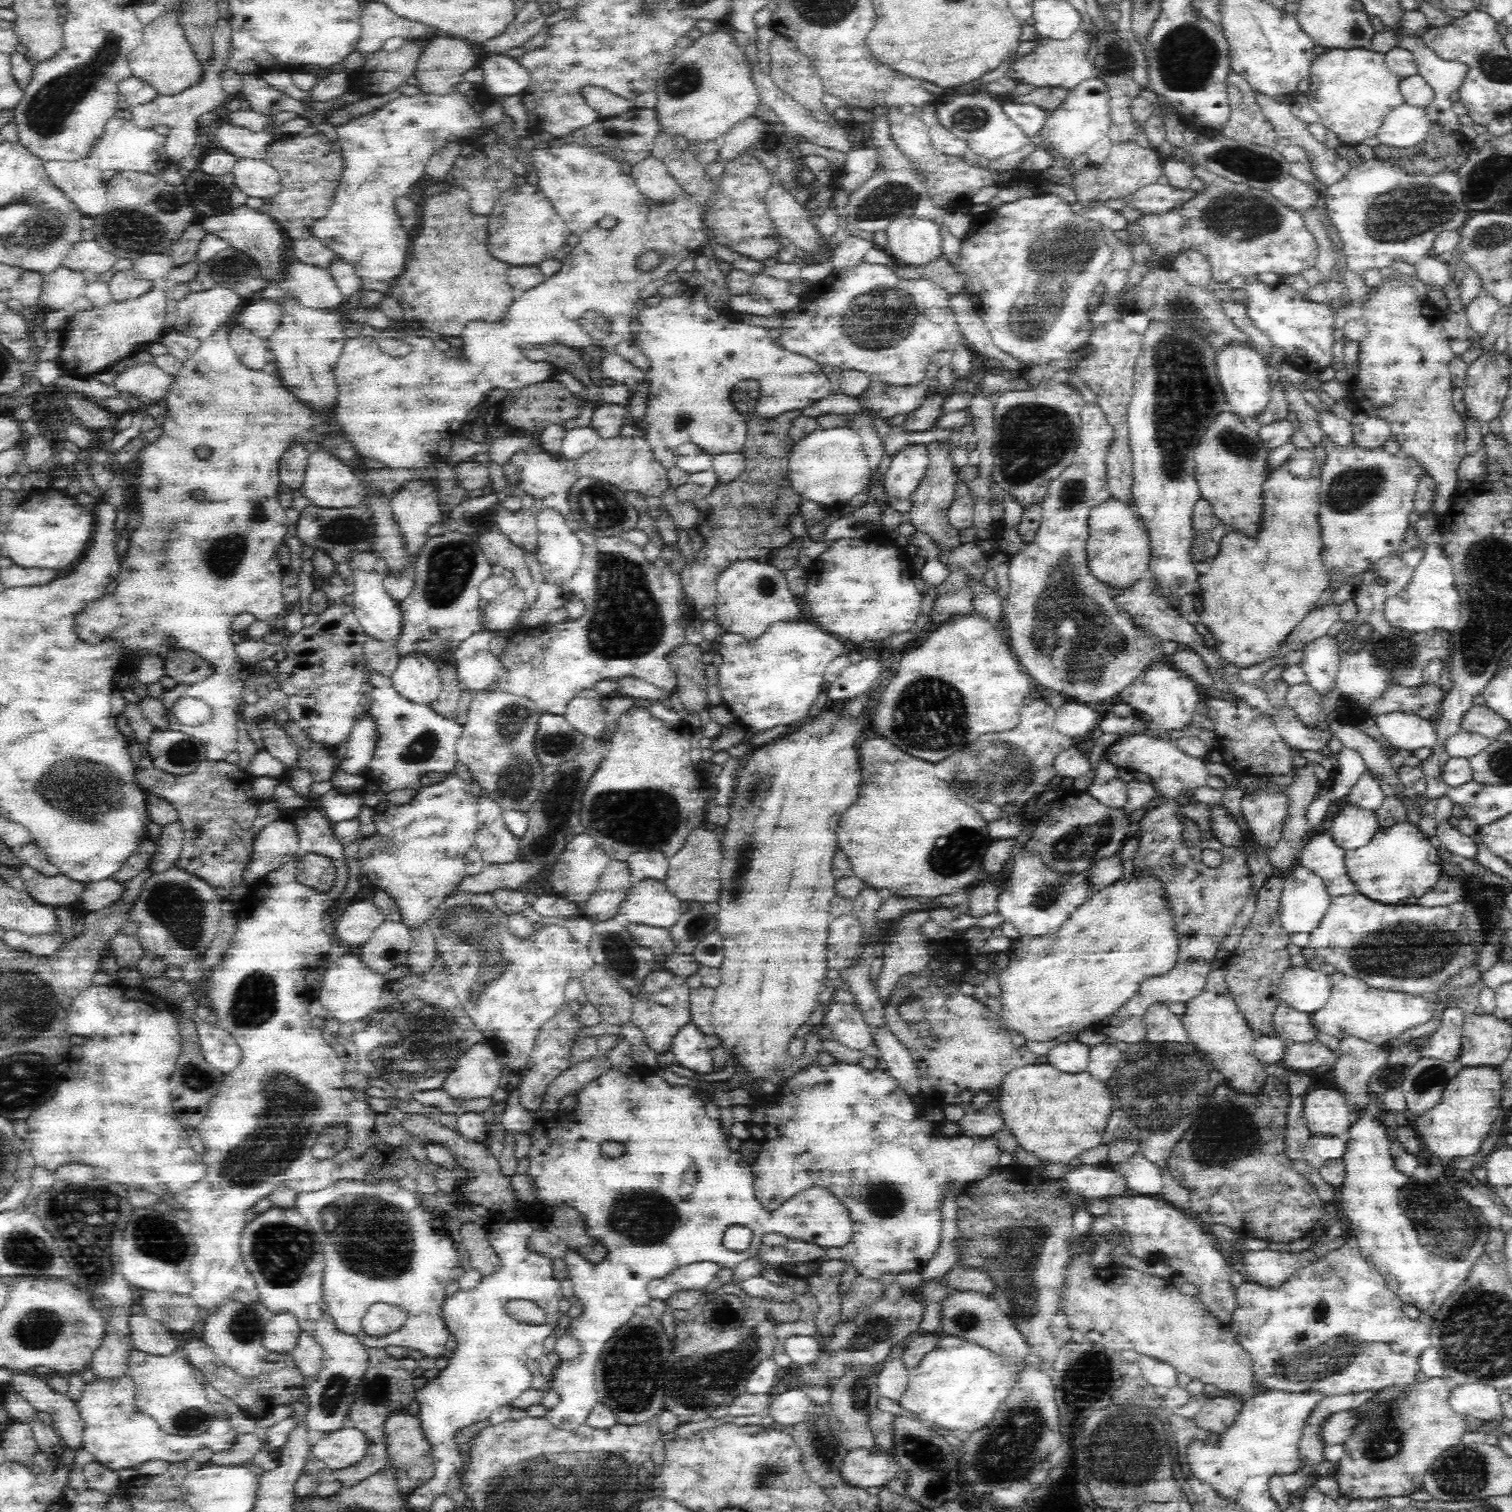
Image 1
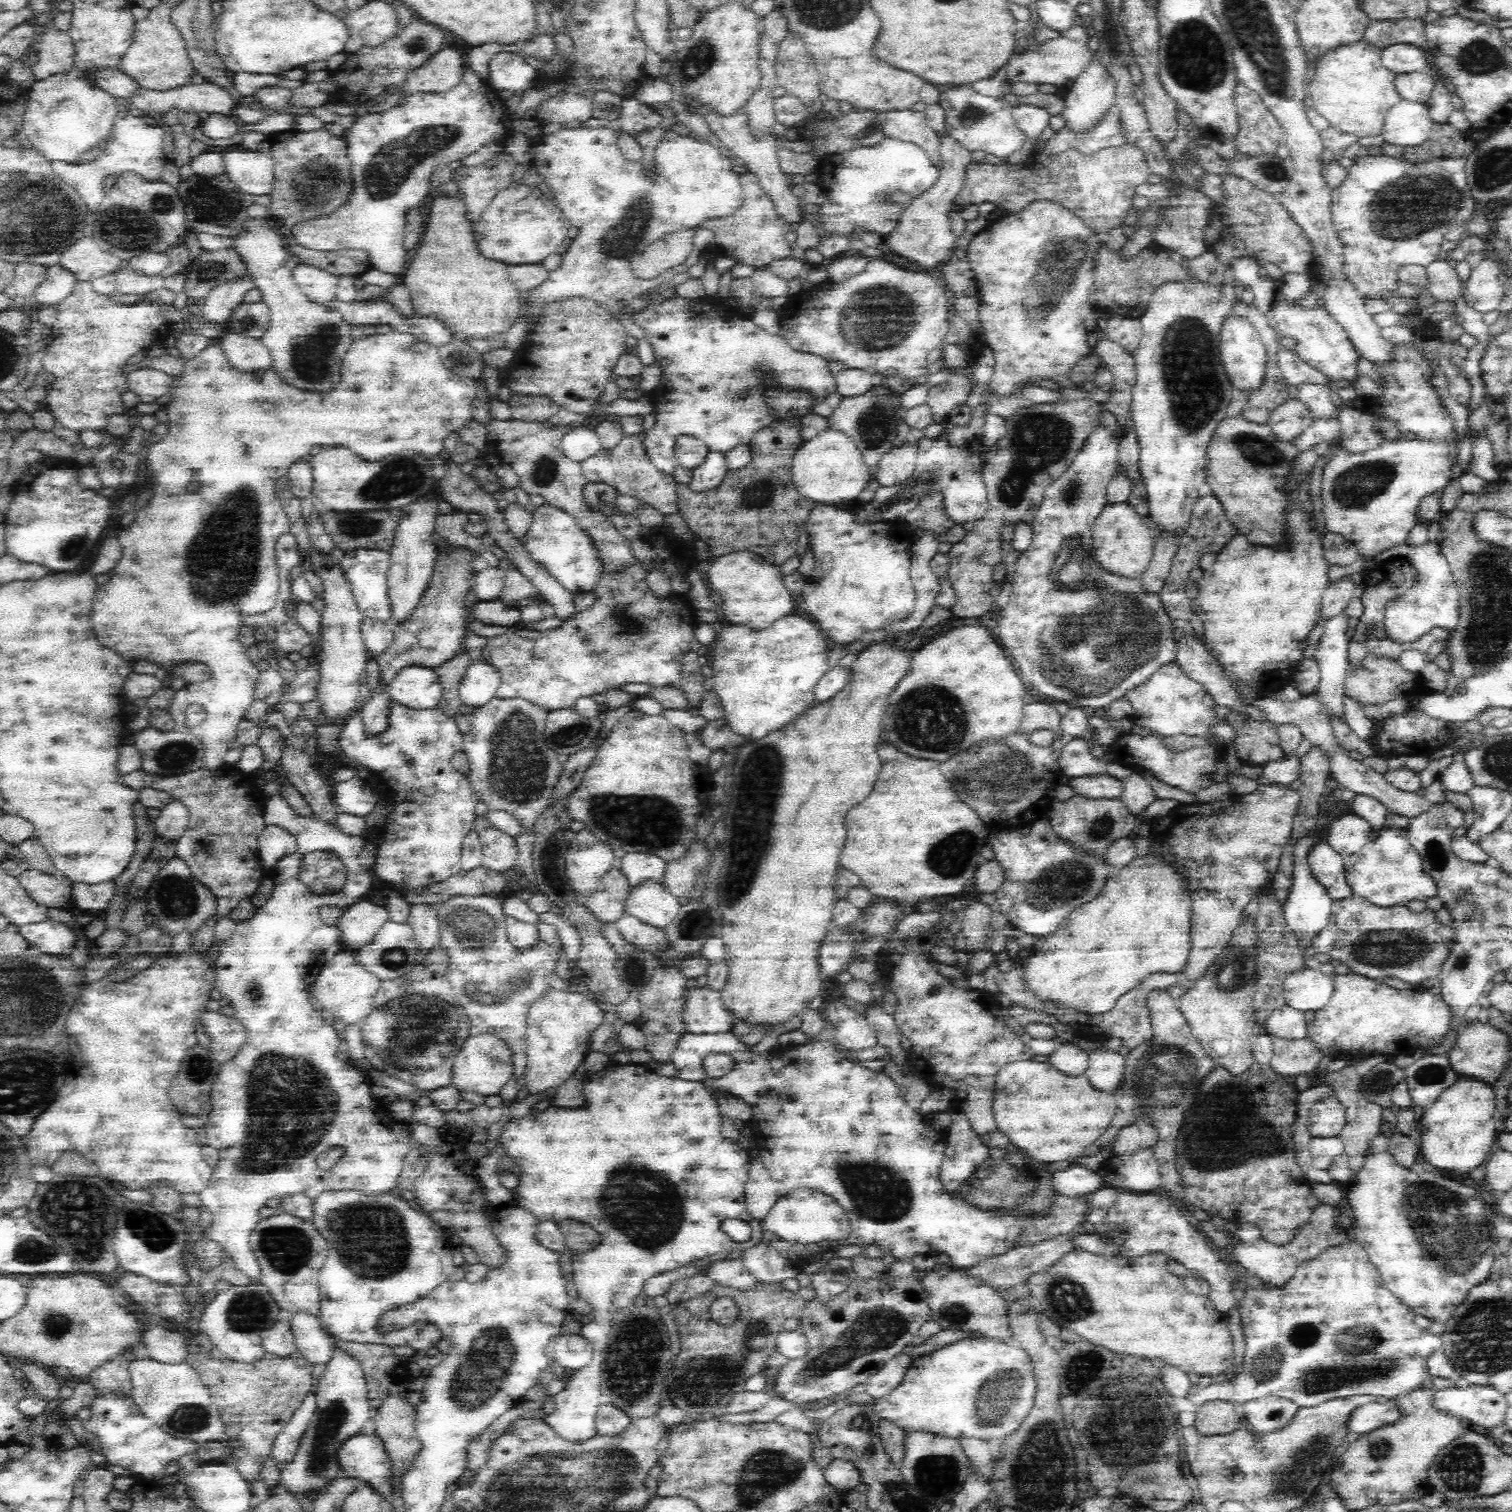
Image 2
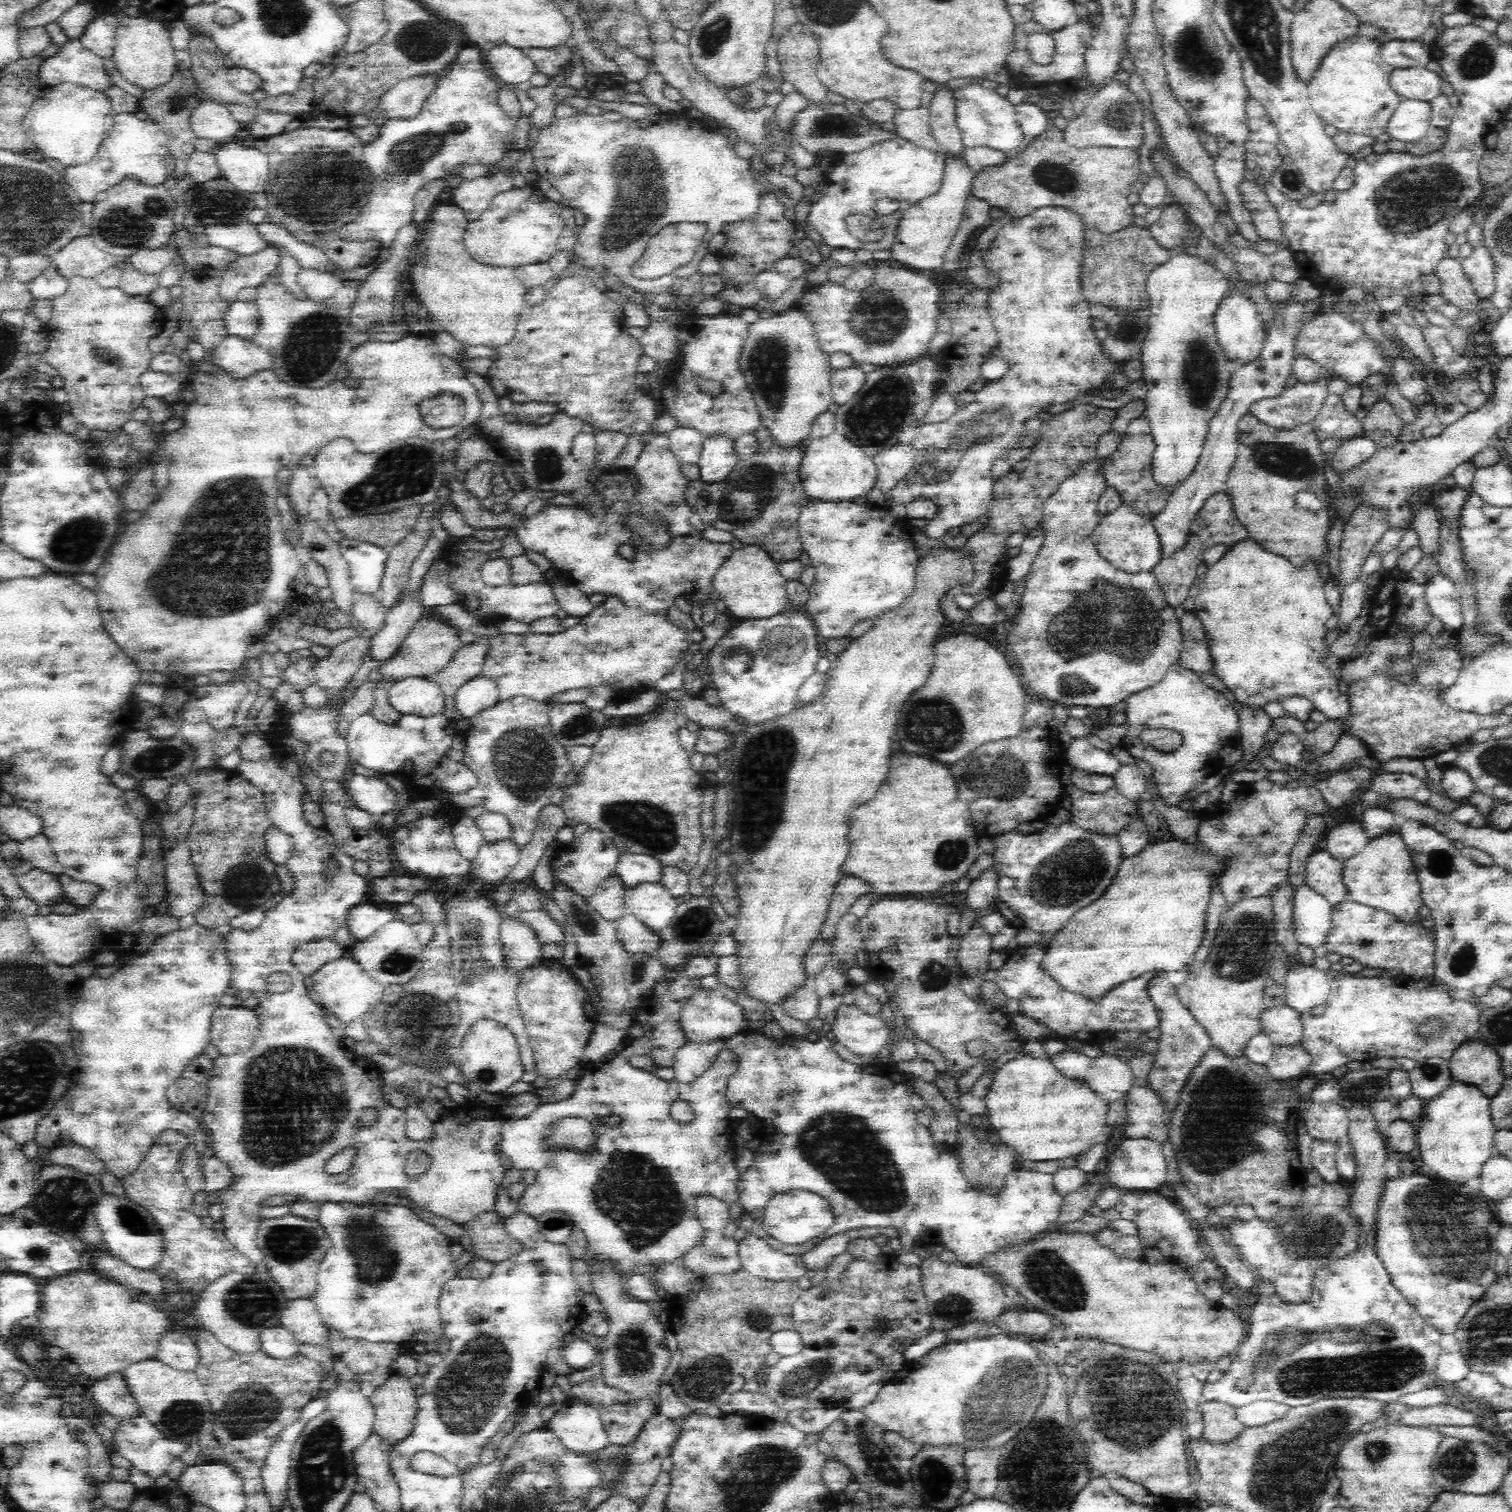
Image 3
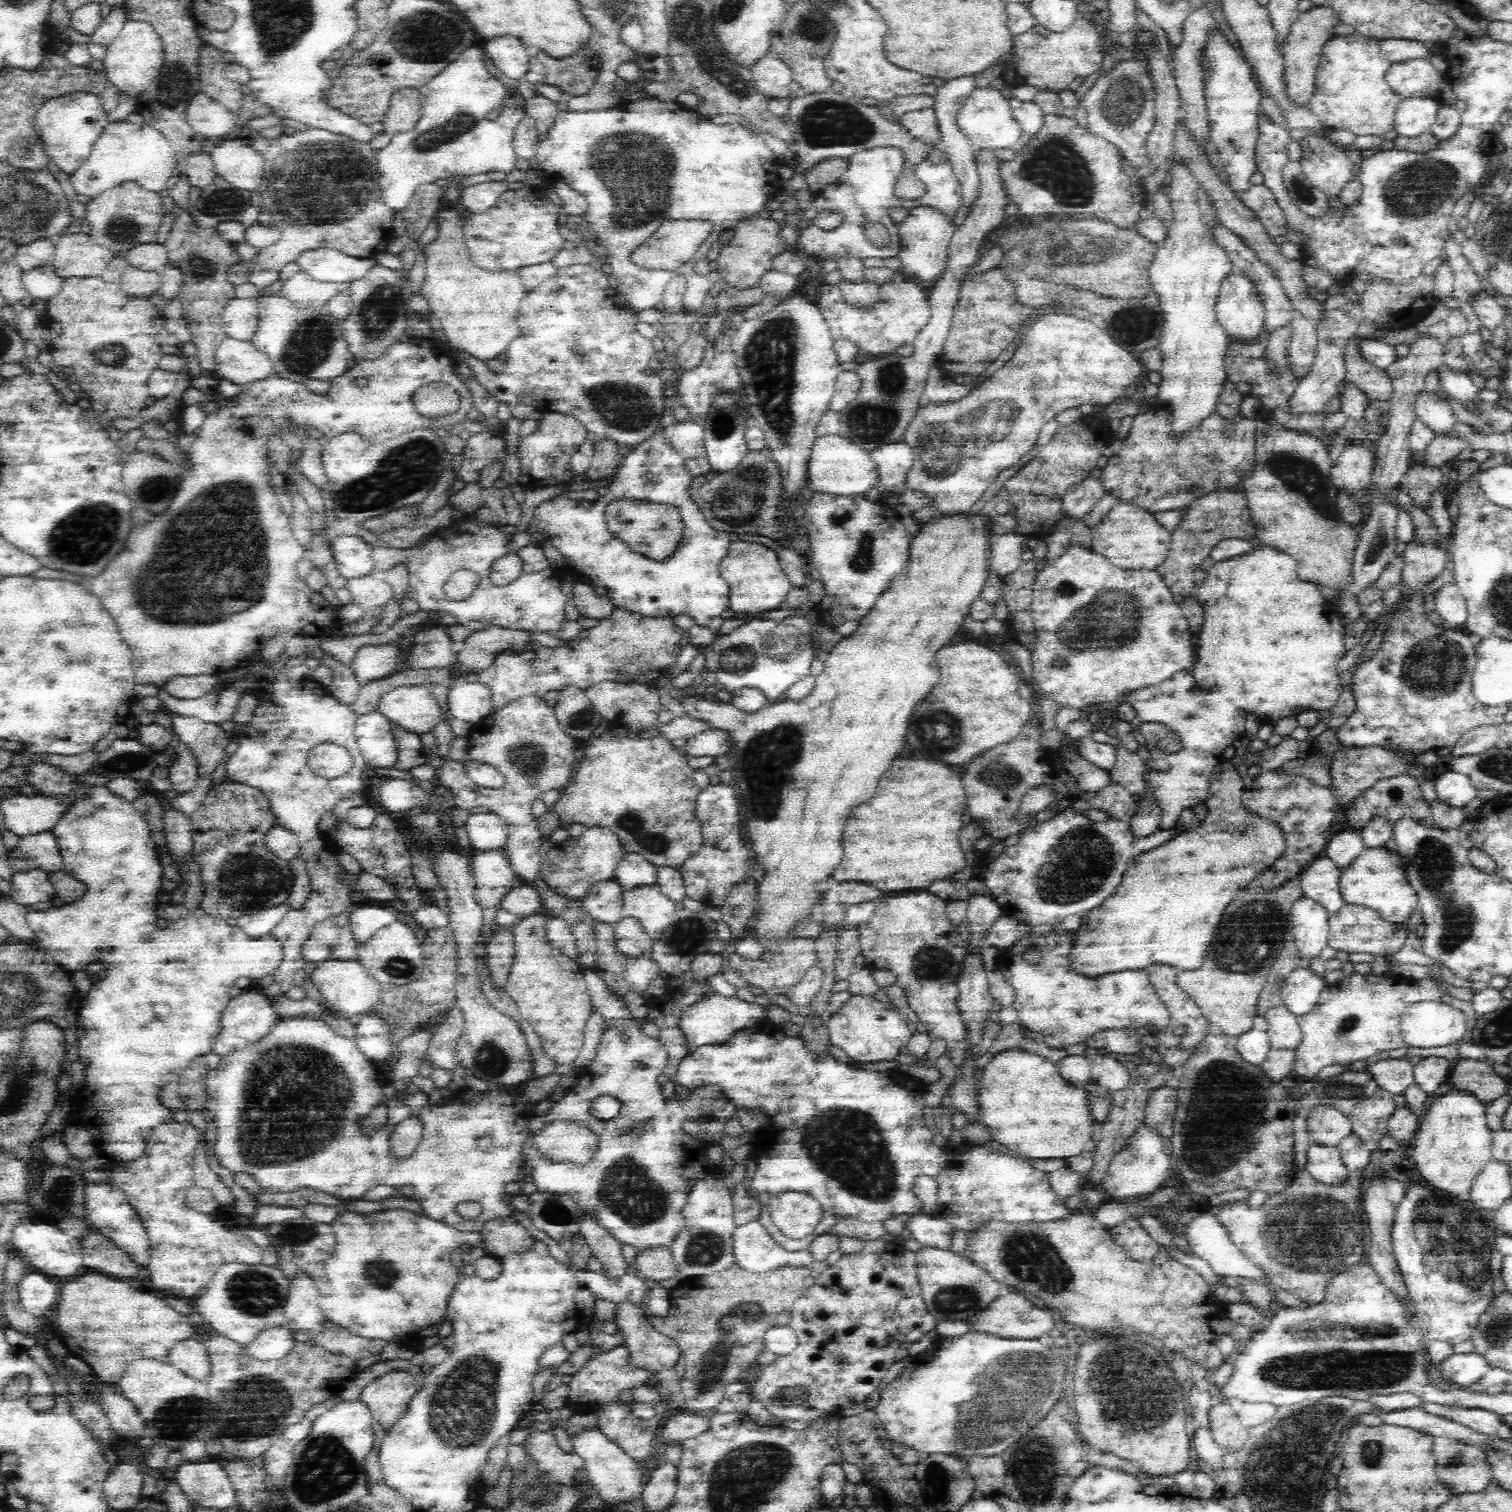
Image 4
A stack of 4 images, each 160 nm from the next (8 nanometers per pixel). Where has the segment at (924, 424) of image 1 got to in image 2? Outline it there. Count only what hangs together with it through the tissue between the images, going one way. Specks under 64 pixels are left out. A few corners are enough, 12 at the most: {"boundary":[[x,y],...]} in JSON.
{"boundary":[[954,370],[931,387],[926,401],[934,423],[965,404],[970,378]]}

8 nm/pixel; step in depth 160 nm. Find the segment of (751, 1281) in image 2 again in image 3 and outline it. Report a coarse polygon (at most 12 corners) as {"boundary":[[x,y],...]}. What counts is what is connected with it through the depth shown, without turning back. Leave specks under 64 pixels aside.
{"boundary":[[696,1198],[702,1240],[678,1261],[698,1276],[740,1269],[728,1203]]}

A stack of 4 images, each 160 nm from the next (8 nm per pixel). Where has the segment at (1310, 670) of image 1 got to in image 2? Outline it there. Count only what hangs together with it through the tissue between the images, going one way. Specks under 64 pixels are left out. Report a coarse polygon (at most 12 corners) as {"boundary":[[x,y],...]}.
{"boundary":[[1348,607],[1326,621],[1313,658],[1327,714],[1343,717]]}

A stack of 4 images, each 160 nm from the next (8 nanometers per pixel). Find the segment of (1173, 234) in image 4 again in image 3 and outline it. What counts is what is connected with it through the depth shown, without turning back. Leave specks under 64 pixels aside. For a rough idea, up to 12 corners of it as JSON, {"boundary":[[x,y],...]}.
{"boundary":[[1183,248],[1147,278],[1153,474],[1196,470],[1234,363],[1229,274]]}

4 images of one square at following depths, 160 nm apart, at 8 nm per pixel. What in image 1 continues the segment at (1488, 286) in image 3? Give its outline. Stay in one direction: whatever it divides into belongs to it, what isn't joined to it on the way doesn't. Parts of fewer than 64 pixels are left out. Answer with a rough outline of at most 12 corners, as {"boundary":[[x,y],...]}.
{"boundary":[[1481,282],[1475,297],[1465,301],[1474,333],[1484,336],[1498,301]]}

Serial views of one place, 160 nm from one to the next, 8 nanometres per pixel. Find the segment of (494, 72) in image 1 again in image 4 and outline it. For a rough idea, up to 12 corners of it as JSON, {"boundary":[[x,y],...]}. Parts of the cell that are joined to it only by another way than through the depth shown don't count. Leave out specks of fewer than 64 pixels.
{"boundary":[[513,35],[486,41],[484,51],[508,78],[522,80],[529,53]]}

